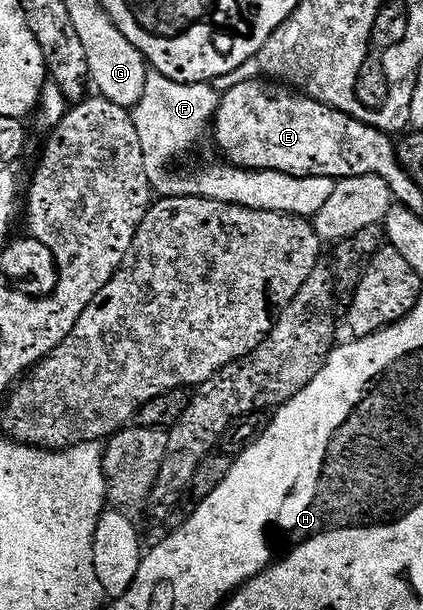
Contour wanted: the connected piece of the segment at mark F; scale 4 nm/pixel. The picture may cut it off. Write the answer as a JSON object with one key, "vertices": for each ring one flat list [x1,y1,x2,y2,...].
{"vertices":[[150,71,145,77,145,89,139,102,131,109,139,143,143,146,143,162,149,185,154,193,174,196,206,196,212,200,231,202,268,212,292,212,295,216,312,218,331,198,336,180,326,176,288,176,282,172,262,172,239,168,220,162,214,168,205,168,198,176,172,176,169,167,176,156,189,152,210,131,217,113,219,92,212,83,180,84,171,78]]}

